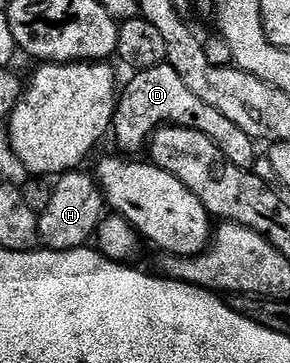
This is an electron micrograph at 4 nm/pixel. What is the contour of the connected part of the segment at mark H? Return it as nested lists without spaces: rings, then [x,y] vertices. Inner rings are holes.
[[[71,170],[53,183],[48,208],[38,215],[38,241],[47,250],[76,250],[95,237],[104,217],[104,199],[93,173]],[[103,210],[103,211],[102,211]]]

